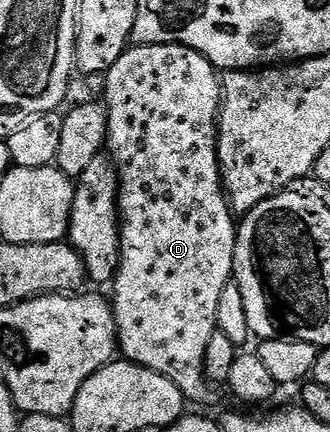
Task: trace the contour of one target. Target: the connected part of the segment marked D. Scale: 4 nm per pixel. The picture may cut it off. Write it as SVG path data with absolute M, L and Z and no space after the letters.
M156 42L152 46L129 45L124 55L110 67L104 82L102 101L108 109L107 153L120 172L120 267L111 283L110 301L116 317L116 341L118 350L127 361L135 366L146 368L150 372L158 372L158 376L166 376L184 393L185 399L192 402L208 402L212 398L213 383L204 374L206 364L206 348L210 345L210 336L216 331L218 320L218 300L222 300L222 292L226 292L234 275L234 248L236 247L237 219L229 203L224 189L224 177L220 175L220 157L216 135L220 120L220 108L226 95L221 75L206 56L194 52L194 48L186 48L175 42Z

